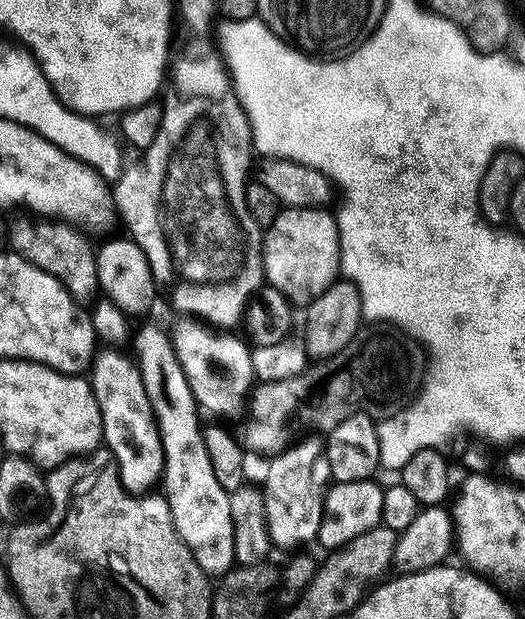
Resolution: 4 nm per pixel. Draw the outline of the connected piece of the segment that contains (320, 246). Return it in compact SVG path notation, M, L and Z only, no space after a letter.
M290 206L284 207L282 210L275 215L275 220L273 223L266 225L265 235L263 237L263 259L261 261L261 267L263 267L263 272L267 275L267 280L274 291L279 292L286 298L292 305L306 306L311 303L311 301L316 300L322 292L329 290L329 286L334 284L337 277L340 275L341 269L339 266L339 227L335 225L335 217L328 209L323 206L312 206L310 208L292 208Z

